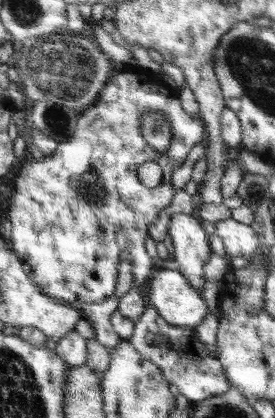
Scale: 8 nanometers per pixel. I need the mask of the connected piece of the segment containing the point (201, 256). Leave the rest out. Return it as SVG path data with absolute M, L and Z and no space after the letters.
M182 213L172 215L170 226L168 226L168 243L175 249L173 256L182 275L189 281L189 284L198 292L202 292L205 286L204 266L212 251L208 241L209 235L204 231L201 220L195 215L184 215Z

